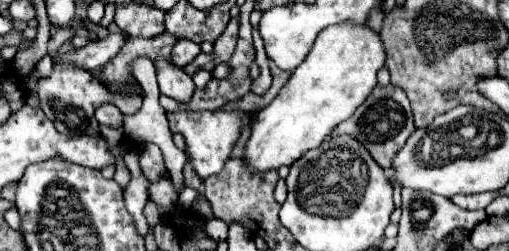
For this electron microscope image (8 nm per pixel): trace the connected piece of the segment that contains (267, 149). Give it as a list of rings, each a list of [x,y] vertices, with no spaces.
[[[334,24],[324,28],[306,60],[292,72],[278,96],[252,120],[246,156],[254,172],[290,166],[320,142],[366,100],[376,86],[376,72],[386,64],[384,42],[368,24]]]

